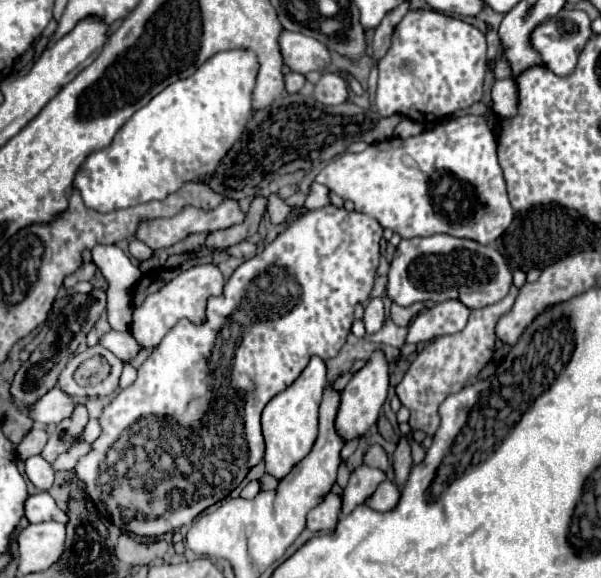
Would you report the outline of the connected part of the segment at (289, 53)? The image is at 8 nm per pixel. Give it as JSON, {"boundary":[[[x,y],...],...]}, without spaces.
{"boundary":[[[281,31],[279,35],[279,49],[283,55],[283,63],[295,73],[309,73],[309,71],[323,71],[329,63],[329,51],[323,43],[303,33]]]}

